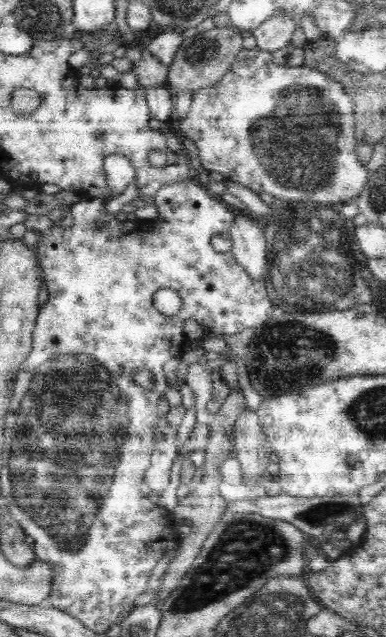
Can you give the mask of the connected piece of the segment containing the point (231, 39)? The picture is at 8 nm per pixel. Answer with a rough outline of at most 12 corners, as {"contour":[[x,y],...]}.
{"contour":[[216,26],[184,38],[166,87],[196,93],[230,71],[244,33]]}

